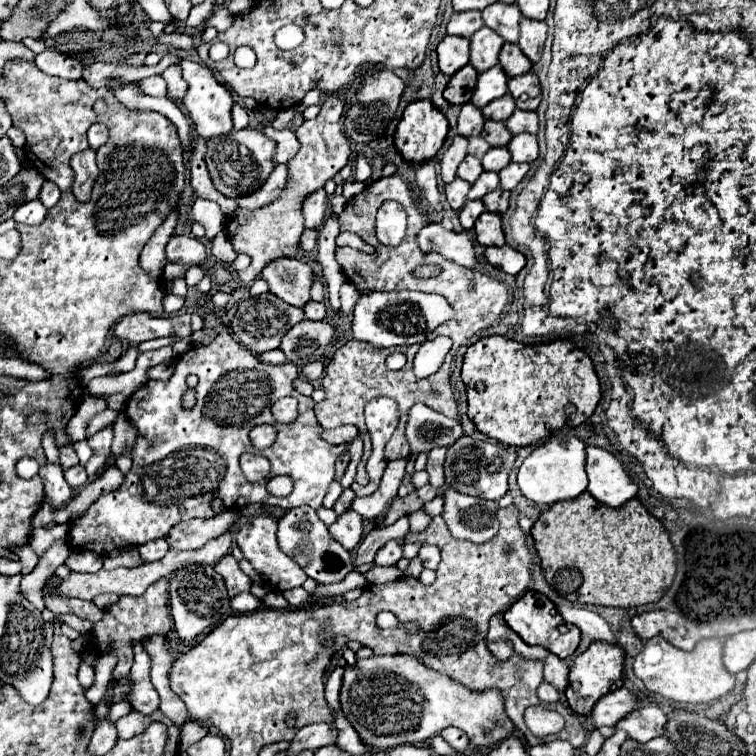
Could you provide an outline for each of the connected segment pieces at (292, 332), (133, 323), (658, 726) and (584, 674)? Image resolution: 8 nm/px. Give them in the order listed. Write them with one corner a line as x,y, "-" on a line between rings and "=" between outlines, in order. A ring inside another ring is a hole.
303,319
285,333
281,341
281,351
285,353
287,361
303,367
311,361
325,359
333,341
333,333
335,329
327,321
=
131,313
123,317
115,329
113,337
127,341
131,345
139,345
149,339
167,337
177,333
177,337
189,337
191,329
191,313
181,313
175,317
153,317
149,313
=
639,693
639,699
641,699
641,705
629,717
621,719
617,729
625,729
631,739
639,743
647,743
665,733
667,715
647,695
=
593,641
585,653
581,653
571,667
569,673
569,687
565,691
567,701
571,709
579,715
589,715
591,707
607,695
607,691
619,689
619,679
623,685
623,665
625,665
625,651
617,643
603,643
603,641

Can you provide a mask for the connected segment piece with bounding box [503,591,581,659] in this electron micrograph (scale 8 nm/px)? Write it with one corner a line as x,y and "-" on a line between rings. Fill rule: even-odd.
529,591
525,593
519,601
515,601
511,605
511,609
503,615
505,617
505,623
529,645
543,645
545,649
549,649
551,653
555,653
557,657
565,659
569,657
577,647
579,647
579,637
581,637
581,631
575,627
575,625
569,625
569,631
567,633
561,633
557,627
563,623
561,615
557,613
555,605
541,593
535,593
535,591
-
527,637
531,641
527,641

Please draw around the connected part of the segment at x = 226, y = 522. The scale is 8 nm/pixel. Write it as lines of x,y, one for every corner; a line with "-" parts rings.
229,509
229,511
225,511
221,515
215,515
211,519
183,521
183,523
177,523
175,527
171,527
165,541
173,549
199,549
209,539
215,539
217,535
223,535
223,531
227,531
233,525
235,519
239,519
239,513

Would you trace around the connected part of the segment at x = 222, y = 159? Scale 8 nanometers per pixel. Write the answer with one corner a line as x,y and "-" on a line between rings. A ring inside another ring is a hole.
243,129
243,131
231,131
227,135
219,135
217,139
209,139
205,163
207,163
209,175
213,179
213,185
223,195
237,199
237,197
253,193
255,189
259,189
263,185
263,181
275,169
273,153
275,153
273,139
269,139
267,135
263,135
257,129

